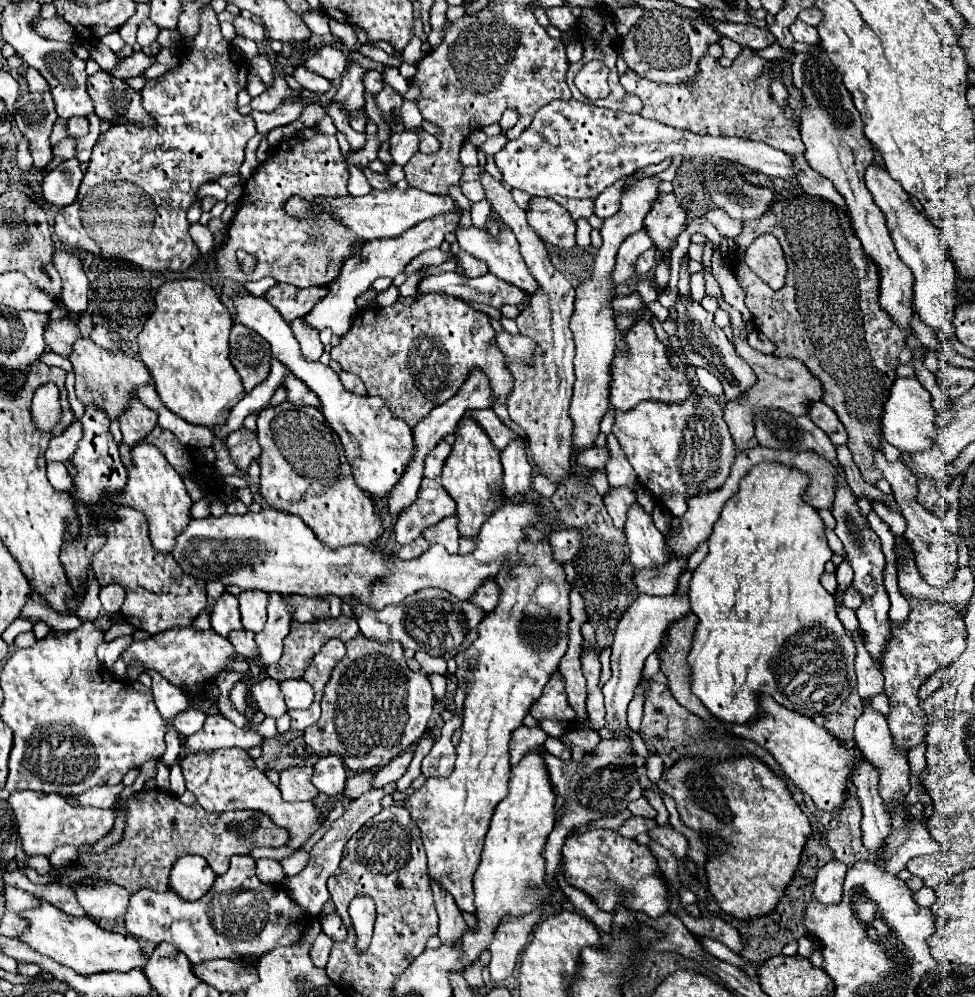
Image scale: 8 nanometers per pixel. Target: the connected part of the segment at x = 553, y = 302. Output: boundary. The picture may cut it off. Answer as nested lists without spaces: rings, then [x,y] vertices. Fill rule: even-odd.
[[[481,166],[479,182],[485,188],[485,198],[491,204],[491,210],[499,214],[503,224],[507,224],[513,234],[517,236],[521,244],[523,260],[533,274],[533,278],[539,282],[537,294],[531,298],[531,306],[521,310],[517,316],[519,332],[533,338],[537,342],[535,360],[533,366],[523,366],[521,362],[509,362],[509,370],[513,372],[515,386],[507,400],[507,410],[511,420],[525,430],[525,436],[529,440],[531,456],[537,464],[539,474],[549,478],[553,484],[565,482],[565,478],[571,472],[571,452],[573,452],[573,420],[569,420],[569,400],[571,400],[571,388],[573,388],[573,356],[575,356],[575,344],[569,330],[569,318],[573,314],[573,300],[575,300],[575,288],[569,284],[569,280],[557,278],[557,270],[553,268],[545,242],[529,228],[525,212],[513,202],[513,196],[509,190],[503,188],[503,184],[487,174],[487,170]]]

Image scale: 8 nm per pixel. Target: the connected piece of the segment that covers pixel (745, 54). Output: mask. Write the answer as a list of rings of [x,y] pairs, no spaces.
[[[745,48],[731,67],[722,67],[718,59],[705,54],[699,60],[698,68],[698,74],[689,80],[689,84],[657,84],[629,70],[621,76],[621,86],[643,100],[643,118],[653,118],[661,124],[703,136],[737,136],[765,142],[777,150],[783,150],[785,154],[805,152],[797,132],[799,118],[787,120],[781,116],[781,106],[771,98],[769,84],[773,82],[775,70],[769,60],[763,60]]]

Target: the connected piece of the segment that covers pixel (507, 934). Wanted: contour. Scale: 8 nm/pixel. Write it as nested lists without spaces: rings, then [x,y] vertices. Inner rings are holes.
[[[543,906],[535,908],[525,916],[507,916],[505,920],[501,920],[487,948],[491,952],[491,962],[489,962],[491,980],[505,980],[513,974],[517,956],[525,948],[533,926],[539,924],[541,912]]]

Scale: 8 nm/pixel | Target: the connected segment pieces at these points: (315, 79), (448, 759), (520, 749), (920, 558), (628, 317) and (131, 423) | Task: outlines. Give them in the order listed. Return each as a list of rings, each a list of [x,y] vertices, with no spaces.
[[[297,66],[291,76],[293,76],[305,90],[315,92],[315,94],[325,94],[327,90],[333,88],[333,84],[331,84],[329,80],[325,80],[323,76],[317,76],[317,74],[313,74],[313,72],[309,72],[309,70],[303,68],[303,66]]]
[[[457,688],[454,702],[455,711],[451,721],[446,721],[441,730],[441,738],[433,744],[431,752],[423,758],[423,774],[427,778],[431,776],[449,776],[449,772],[453,770],[453,762],[455,762],[455,748],[451,744],[451,736],[462,725],[461,713],[463,709],[463,702],[465,700],[465,690]]]
[[[521,726],[513,732],[511,742],[509,742],[509,754],[511,754],[511,764],[517,764],[527,750],[543,744],[547,740],[547,734],[541,728],[527,728]]]
[[[903,512],[903,518],[907,520],[907,530],[903,536],[913,548],[921,578],[933,588],[947,588],[957,572],[957,546],[951,532],[929,512]]]
[[[633,292],[625,298],[615,298],[613,310],[615,310],[615,322],[621,326],[621,330],[627,330],[627,328],[633,328],[637,318],[643,316],[643,312],[647,310],[647,304],[641,300],[639,292]]]
[[[133,400],[133,404],[129,404],[127,412],[123,412],[119,422],[123,432],[123,442],[131,446],[141,442],[155,428],[157,412],[147,408],[141,400]]]

